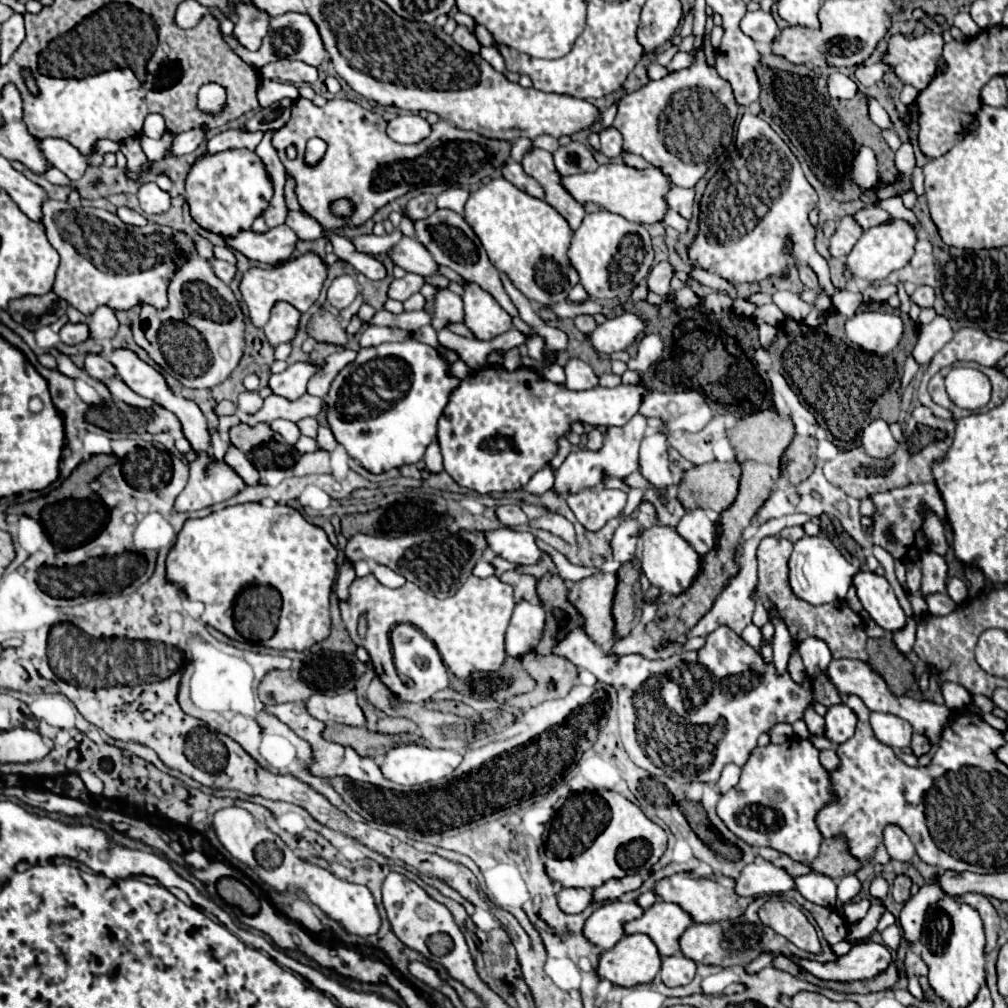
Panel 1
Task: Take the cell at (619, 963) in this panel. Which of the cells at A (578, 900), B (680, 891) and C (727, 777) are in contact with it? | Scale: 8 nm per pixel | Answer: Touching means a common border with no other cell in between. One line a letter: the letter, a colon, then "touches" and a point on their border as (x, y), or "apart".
A: apart
B: apart
C: apart

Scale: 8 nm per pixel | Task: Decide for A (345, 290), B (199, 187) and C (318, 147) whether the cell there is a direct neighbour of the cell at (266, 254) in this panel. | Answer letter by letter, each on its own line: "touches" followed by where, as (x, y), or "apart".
A: apart
B: touches (237, 233)
C: apart

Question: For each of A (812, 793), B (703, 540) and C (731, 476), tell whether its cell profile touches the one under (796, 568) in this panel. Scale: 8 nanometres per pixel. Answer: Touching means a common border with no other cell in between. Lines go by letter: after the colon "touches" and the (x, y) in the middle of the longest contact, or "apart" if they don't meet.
A: apart
B: apart
C: apart

